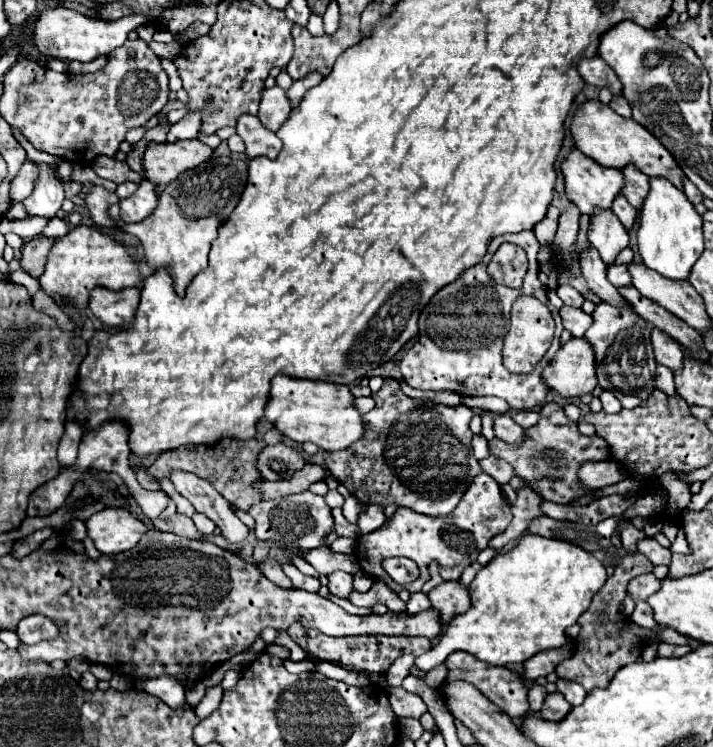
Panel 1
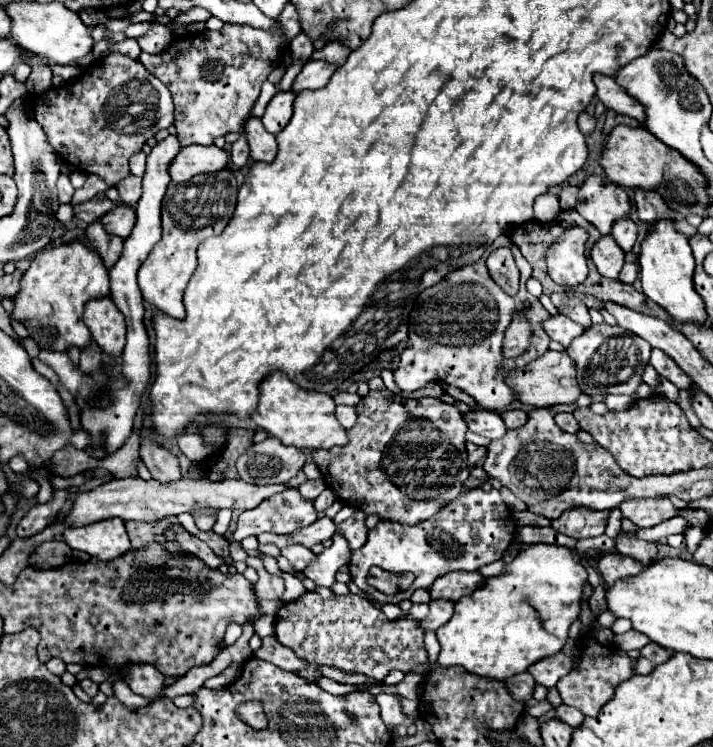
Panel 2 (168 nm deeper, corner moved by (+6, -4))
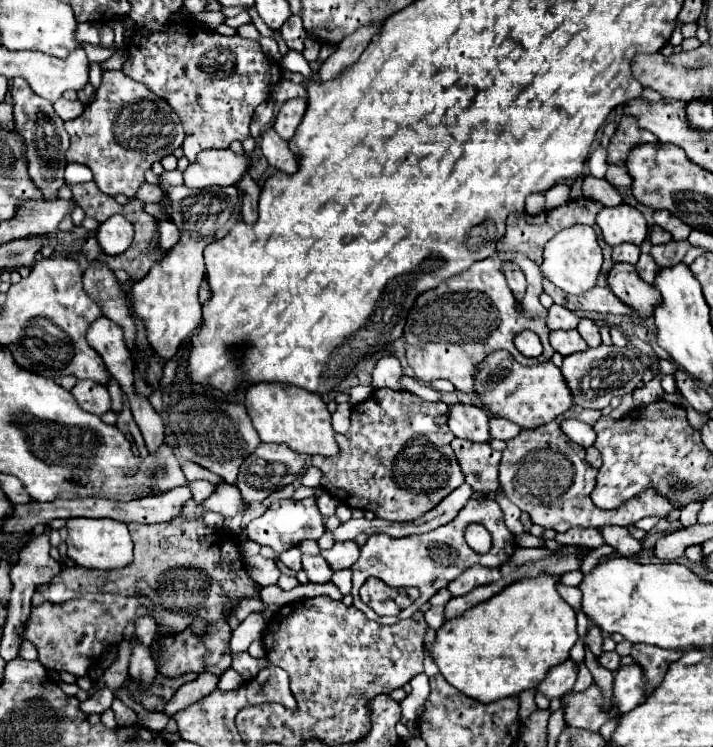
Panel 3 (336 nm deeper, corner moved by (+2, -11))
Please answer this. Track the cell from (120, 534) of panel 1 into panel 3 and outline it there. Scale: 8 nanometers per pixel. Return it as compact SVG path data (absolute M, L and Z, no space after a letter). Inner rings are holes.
M76 517L76 519L70 519L66 527L68 527L66 555L80 567L110 571L110 569L126 567L132 561L132 539L126 523L118 523L114 519Z

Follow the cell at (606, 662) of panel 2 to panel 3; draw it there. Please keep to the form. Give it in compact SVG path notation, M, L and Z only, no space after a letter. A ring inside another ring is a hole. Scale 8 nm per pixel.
M592 683L586 691L570 691L562 695L562 705L564 705L564 721L566 725L572 727L582 727L588 731L600 731L600 727L608 719L616 719L618 707L612 703L608 711L602 711L602 691L596 683Z

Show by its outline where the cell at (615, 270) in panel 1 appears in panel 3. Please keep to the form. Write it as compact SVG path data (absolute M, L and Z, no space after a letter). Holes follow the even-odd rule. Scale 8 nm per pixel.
M642 253L638 263L636 263L638 277L642 277L642 281L646 281L646 283L652 283L654 281L654 271L658 271L658 265L654 263L654 259L648 253Z

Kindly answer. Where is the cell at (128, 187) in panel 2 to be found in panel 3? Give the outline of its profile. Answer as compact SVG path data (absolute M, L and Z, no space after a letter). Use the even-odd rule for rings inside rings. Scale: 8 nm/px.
M142 183L142 187L134 195L134 199L142 203L158 203L160 197L162 197L162 191L158 191L158 185L150 185L150 183Z

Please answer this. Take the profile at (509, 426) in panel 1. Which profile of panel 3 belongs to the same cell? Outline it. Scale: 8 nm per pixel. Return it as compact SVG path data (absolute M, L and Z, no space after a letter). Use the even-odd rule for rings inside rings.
M454 405L450 409L448 425L456 437L476 441L476 443L490 441L490 417L480 407Z

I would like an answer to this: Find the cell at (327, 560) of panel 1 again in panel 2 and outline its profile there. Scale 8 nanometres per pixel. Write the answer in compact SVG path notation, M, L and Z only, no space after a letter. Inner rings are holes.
M286 546L286 548L282 548L282 556L288 558L288 562L290 562L298 572L304 570L304 568L314 560L314 554L312 554L308 548L304 548L304 546Z

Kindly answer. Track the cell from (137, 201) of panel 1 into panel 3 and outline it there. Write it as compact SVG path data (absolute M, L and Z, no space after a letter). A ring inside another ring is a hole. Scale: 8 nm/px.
M112 215L100 225L100 229L96 231L96 239L104 253L118 255L130 247L134 239L134 227L122 215Z

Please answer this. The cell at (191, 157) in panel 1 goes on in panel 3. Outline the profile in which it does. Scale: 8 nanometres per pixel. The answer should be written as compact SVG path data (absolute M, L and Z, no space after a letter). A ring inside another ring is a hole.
M206 149L184 171L184 185L192 189L212 185L234 185L248 169L248 155L236 155L230 149Z

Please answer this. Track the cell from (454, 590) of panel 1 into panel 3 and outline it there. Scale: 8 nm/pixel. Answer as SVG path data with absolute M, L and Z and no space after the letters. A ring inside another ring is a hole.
M470 567L466 569L462 575L458 575L458 579L454 579L446 589L450 591L452 597L458 597L458 595L466 595L470 593L472 589L480 587L480 585L488 585L488 583L494 583L500 579L500 569L494 567L494 569L486 569L486 567Z

